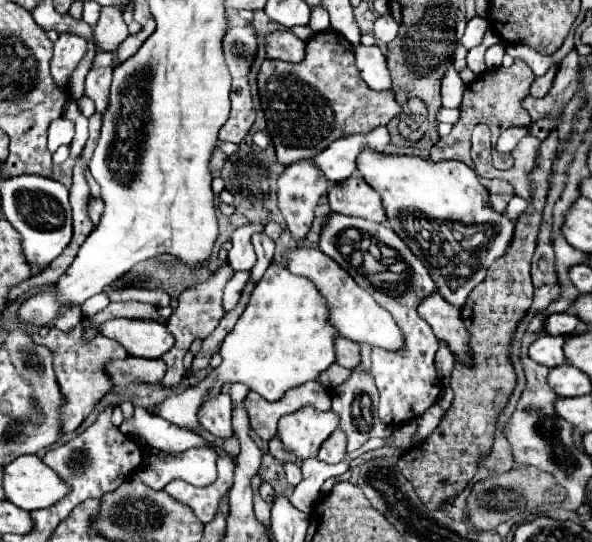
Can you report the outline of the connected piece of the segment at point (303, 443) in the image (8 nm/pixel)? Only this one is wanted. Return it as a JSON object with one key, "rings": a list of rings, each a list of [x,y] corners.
{"rings":[[[304,407],[304,411],[296,411],[280,419],[278,439],[282,447],[296,455],[298,463],[302,463],[310,457],[316,457],[318,449],[336,427],[338,419],[332,415],[332,411],[318,413],[312,411],[312,407]]]}

